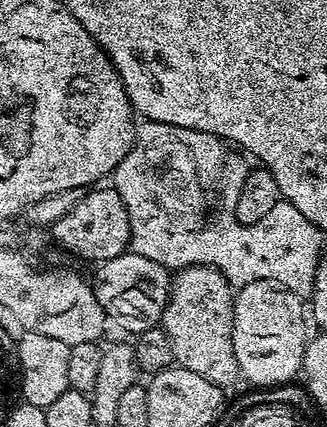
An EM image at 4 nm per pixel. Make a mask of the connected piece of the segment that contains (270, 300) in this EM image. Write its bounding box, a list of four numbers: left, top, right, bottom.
[232,281,306,386]

